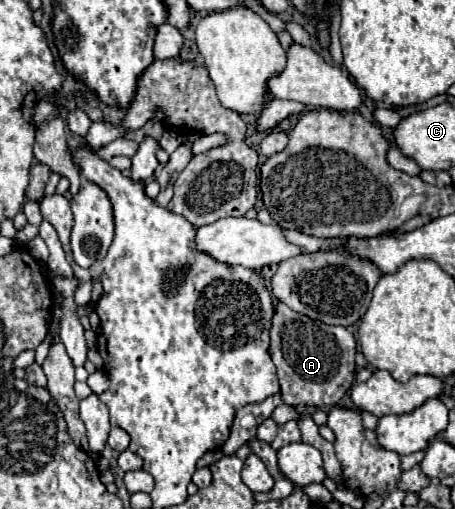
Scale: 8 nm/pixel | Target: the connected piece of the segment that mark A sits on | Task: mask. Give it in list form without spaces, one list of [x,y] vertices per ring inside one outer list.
[[[277,302],[271,336],[271,360],[277,366],[281,398],[293,408],[331,408],[355,382],[355,338],[343,326],[311,320]]]

